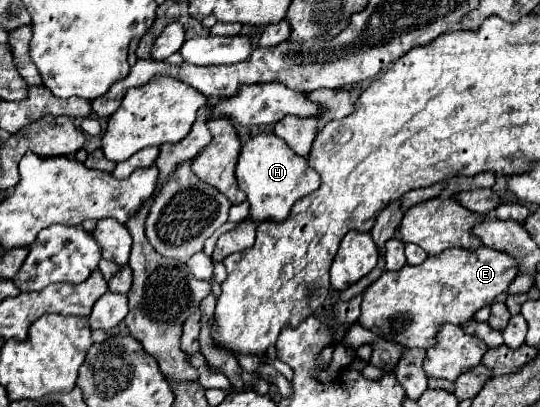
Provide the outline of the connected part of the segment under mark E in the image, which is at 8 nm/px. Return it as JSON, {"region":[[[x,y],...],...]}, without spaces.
{"region":[[[450,248],[444,250],[438,256],[428,256],[422,264],[410,266],[406,264],[398,272],[384,272],[376,282],[372,282],[362,296],[362,314],[358,318],[360,326],[372,330],[376,336],[408,346],[408,348],[430,348],[434,346],[434,334],[438,328],[446,322],[450,324],[464,324],[474,318],[474,314],[486,306],[492,304],[496,296],[506,292],[508,284],[514,280],[518,272],[518,266],[512,256],[492,250],[492,248],[480,248],[476,252],[460,250],[460,248]]]}

